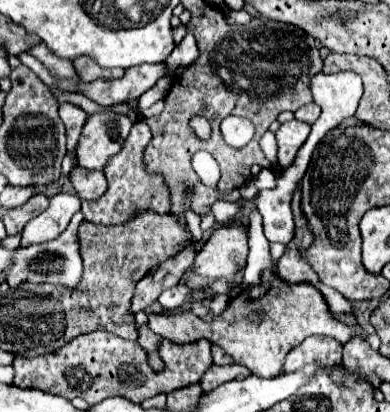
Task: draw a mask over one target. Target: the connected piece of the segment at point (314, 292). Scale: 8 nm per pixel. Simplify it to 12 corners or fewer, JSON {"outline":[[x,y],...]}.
{"outline":[[267,270],[221,316],[149,314],[179,344],[221,346],[273,378],[291,348],[357,332],[329,314],[317,288]]}

